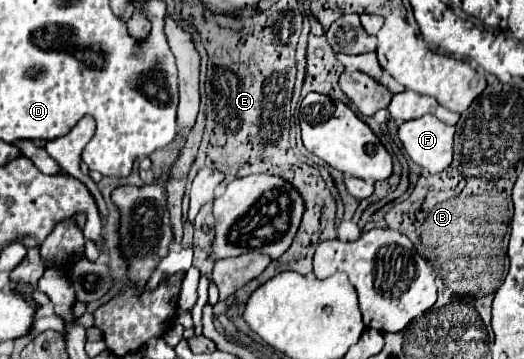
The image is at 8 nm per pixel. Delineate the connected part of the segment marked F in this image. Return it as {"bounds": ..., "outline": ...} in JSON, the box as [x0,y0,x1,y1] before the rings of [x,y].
{"bounds":[399,114,455,174],"outline":[[[433,114],[403,122],[399,126],[399,140],[407,154],[431,174],[443,172],[453,160],[455,126],[437,120]]]}

